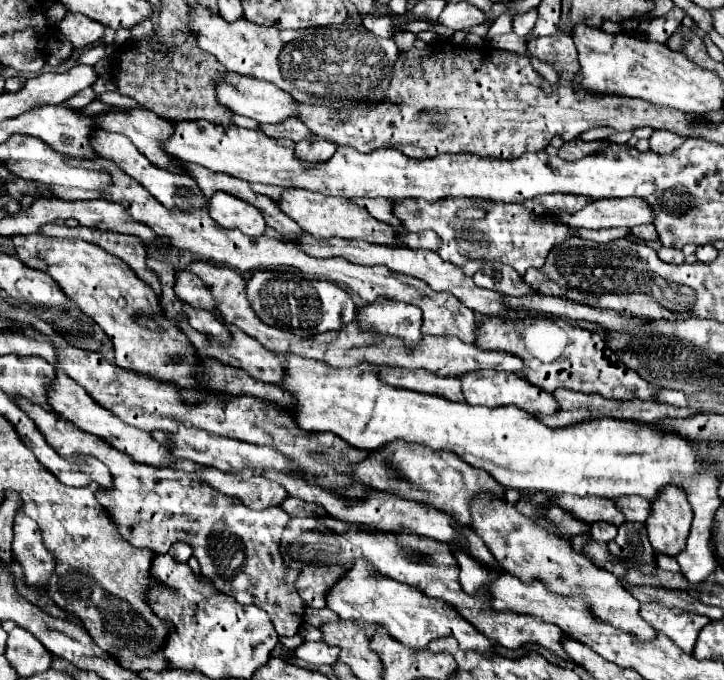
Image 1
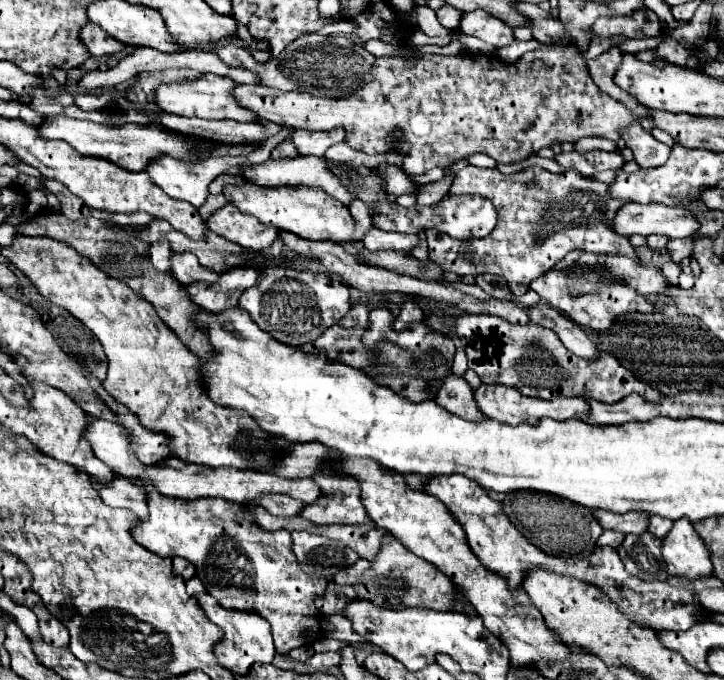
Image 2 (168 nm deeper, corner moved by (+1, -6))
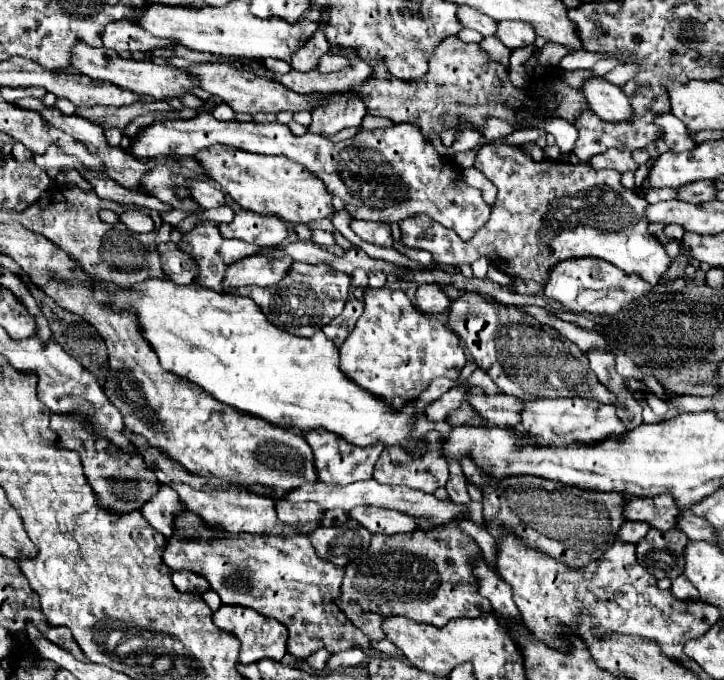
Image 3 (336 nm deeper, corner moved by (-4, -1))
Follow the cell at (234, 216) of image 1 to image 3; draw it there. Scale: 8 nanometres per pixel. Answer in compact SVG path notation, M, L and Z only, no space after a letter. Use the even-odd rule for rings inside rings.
M239 210L229 224L219 224L223 238L237 238L257 246L279 246L287 238L287 226L281 218L259 216Z

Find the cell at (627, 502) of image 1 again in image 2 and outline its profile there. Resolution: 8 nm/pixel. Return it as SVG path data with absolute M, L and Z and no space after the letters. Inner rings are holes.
M650 515L650 525L648 525L648 531L652 533L652 535L656 535L656 537L664 537L666 535L666 531L670 531L670 527L672 527L672 521L670 519L662 519L660 515Z

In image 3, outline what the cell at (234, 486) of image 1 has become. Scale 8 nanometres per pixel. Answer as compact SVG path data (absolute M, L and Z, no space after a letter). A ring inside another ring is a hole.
M289 500L277 502L277 516L283 524L299 526L301 524L301 534L309 536L319 528L319 522L323 518L325 510L315 504L315 502L303 502L303 504L293 504Z

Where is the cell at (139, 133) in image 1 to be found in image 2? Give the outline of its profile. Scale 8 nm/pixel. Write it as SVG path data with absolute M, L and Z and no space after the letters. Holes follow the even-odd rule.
M283 128L276 135L268 138L260 147L252 147L252 145L246 145L246 149L238 149L238 155L232 153L232 149L228 151L226 157L210 157L210 159L194 159L194 161L182 161L182 159L174 159L170 155L162 155L158 159L154 159L148 167L146 167L146 173L150 175L150 179L164 191L168 193L170 197L174 199L182 199L182 201L188 201L192 203L194 207L200 207L204 201L206 201L206 195L208 195L208 185L214 181L214 177L218 177L220 173L230 173L230 175L238 175L238 165L248 159L252 163L260 163L260 161L266 161L271 156L271 151L280 143L285 141L291 134L291 128Z

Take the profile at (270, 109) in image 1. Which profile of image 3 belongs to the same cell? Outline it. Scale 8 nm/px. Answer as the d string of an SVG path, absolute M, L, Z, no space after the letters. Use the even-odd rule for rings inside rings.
M77 42L75 48L71 50L71 66L93 78L93 80L103 80L103 82L111 82L115 86L127 88L131 92L137 94L151 94L155 100L165 100L165 98L181 98L183 96L183 88L197 88L197 82L179 68L165 68L165 66L157 66L149 60L133 60L133 58L121 58L115 50L109 48L93 48L87 46L85 42Z

